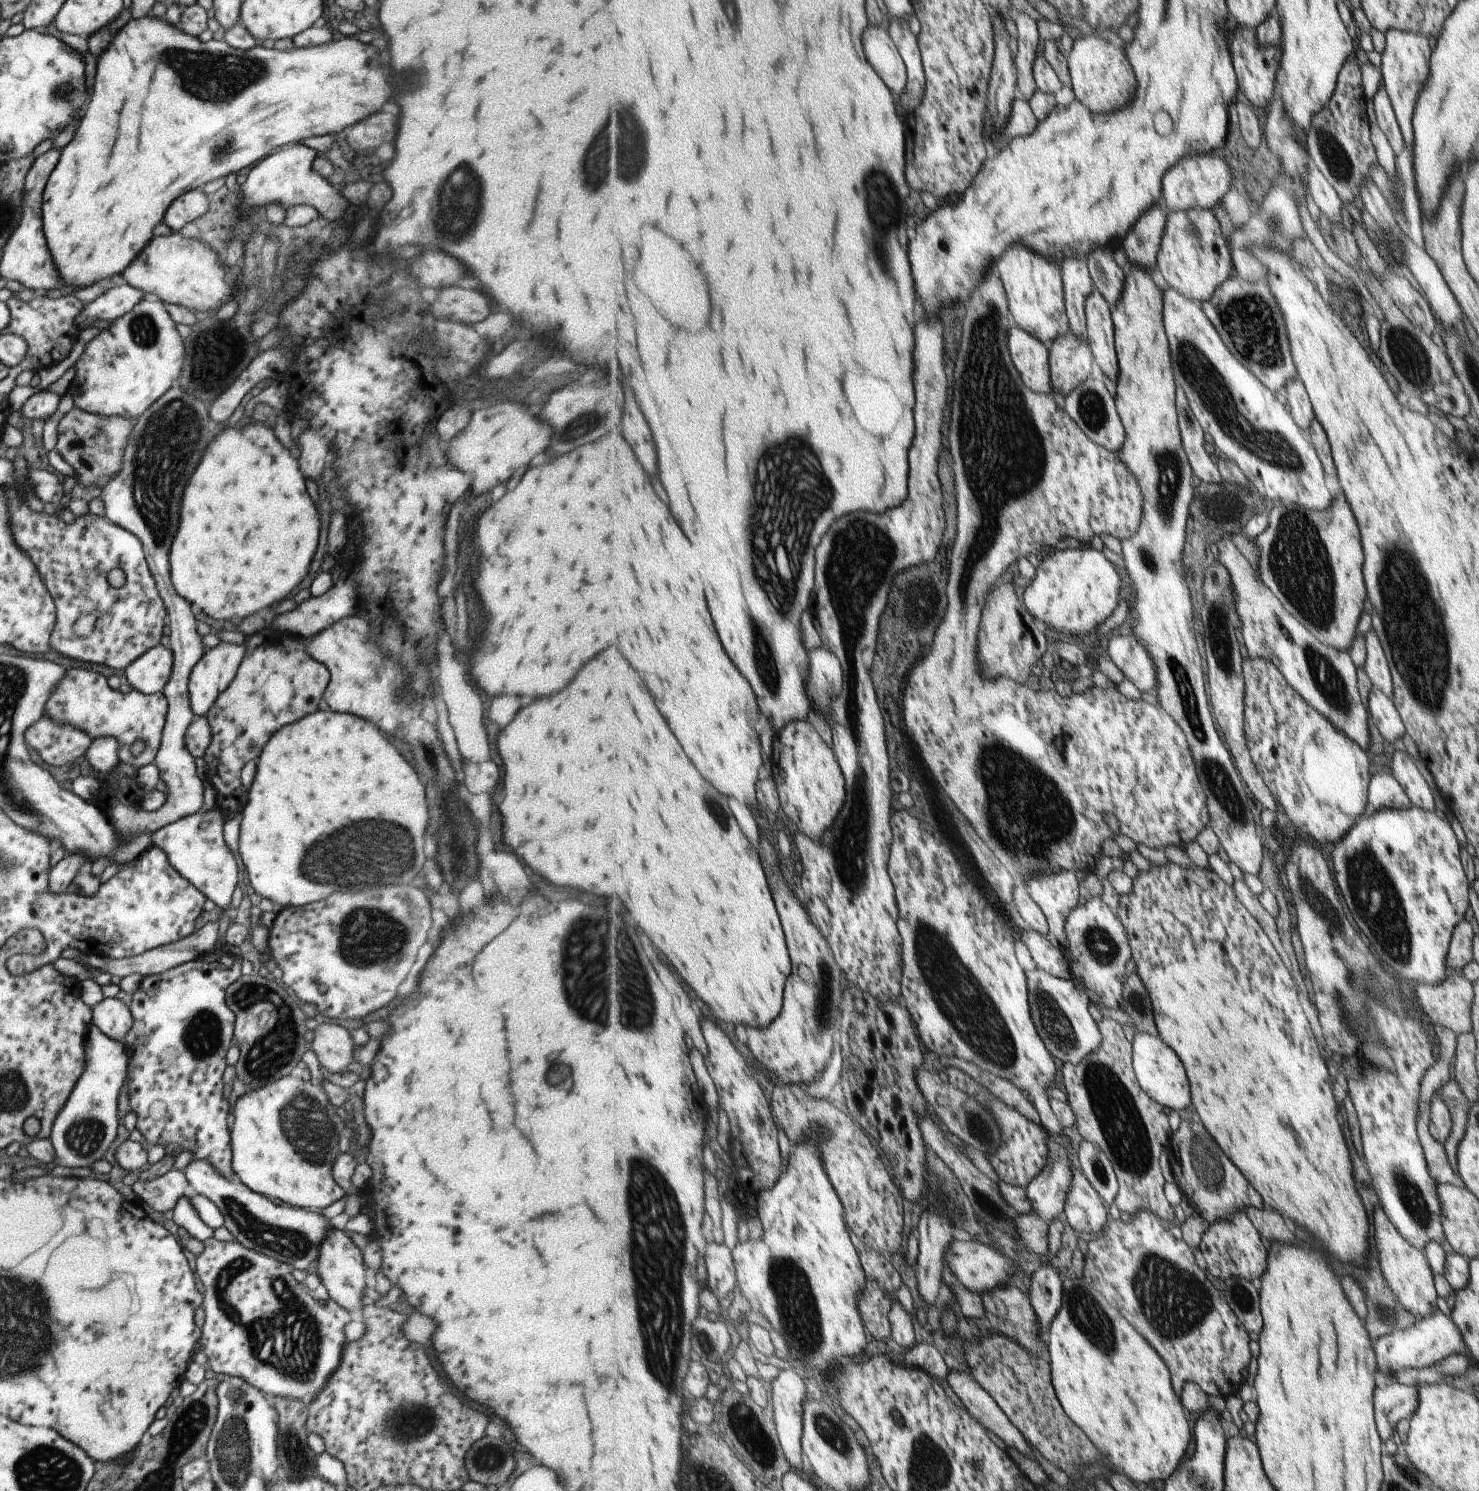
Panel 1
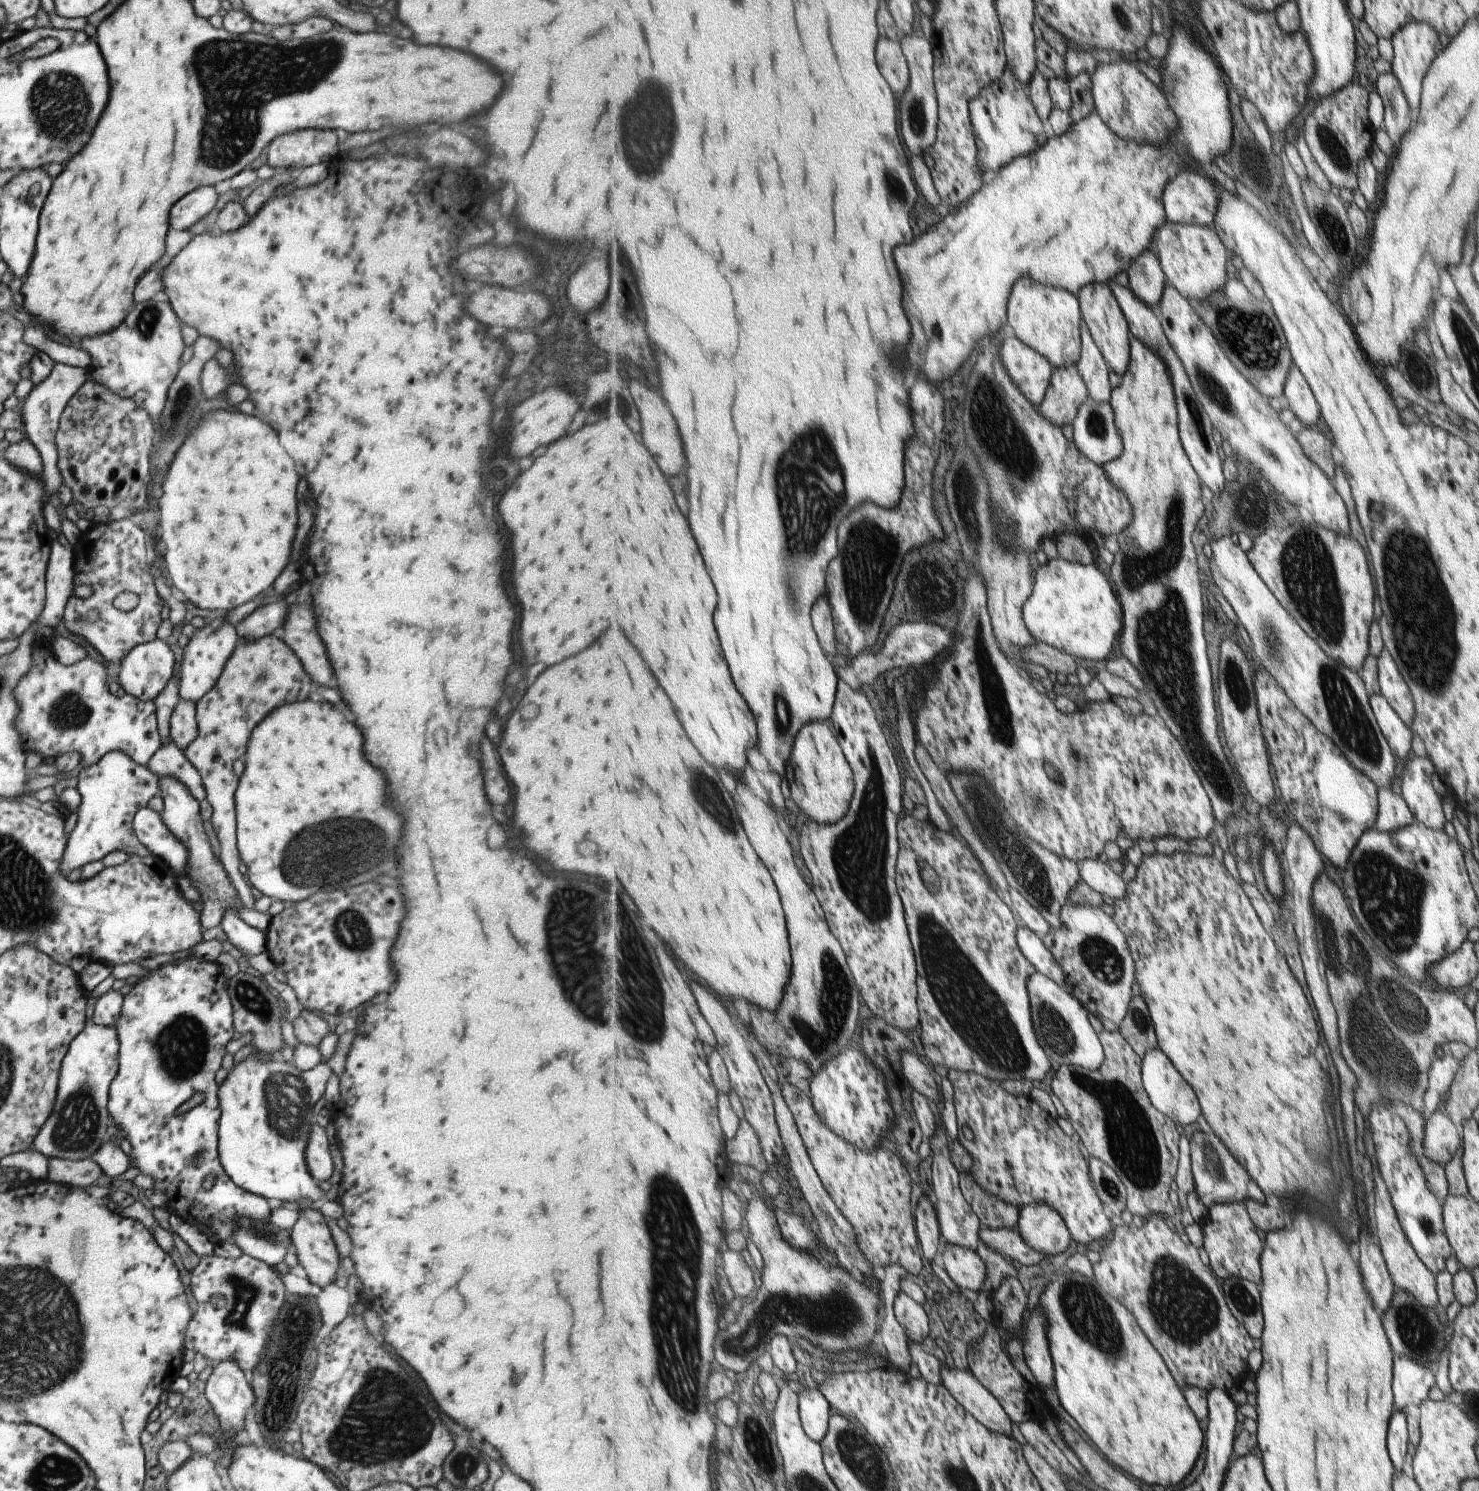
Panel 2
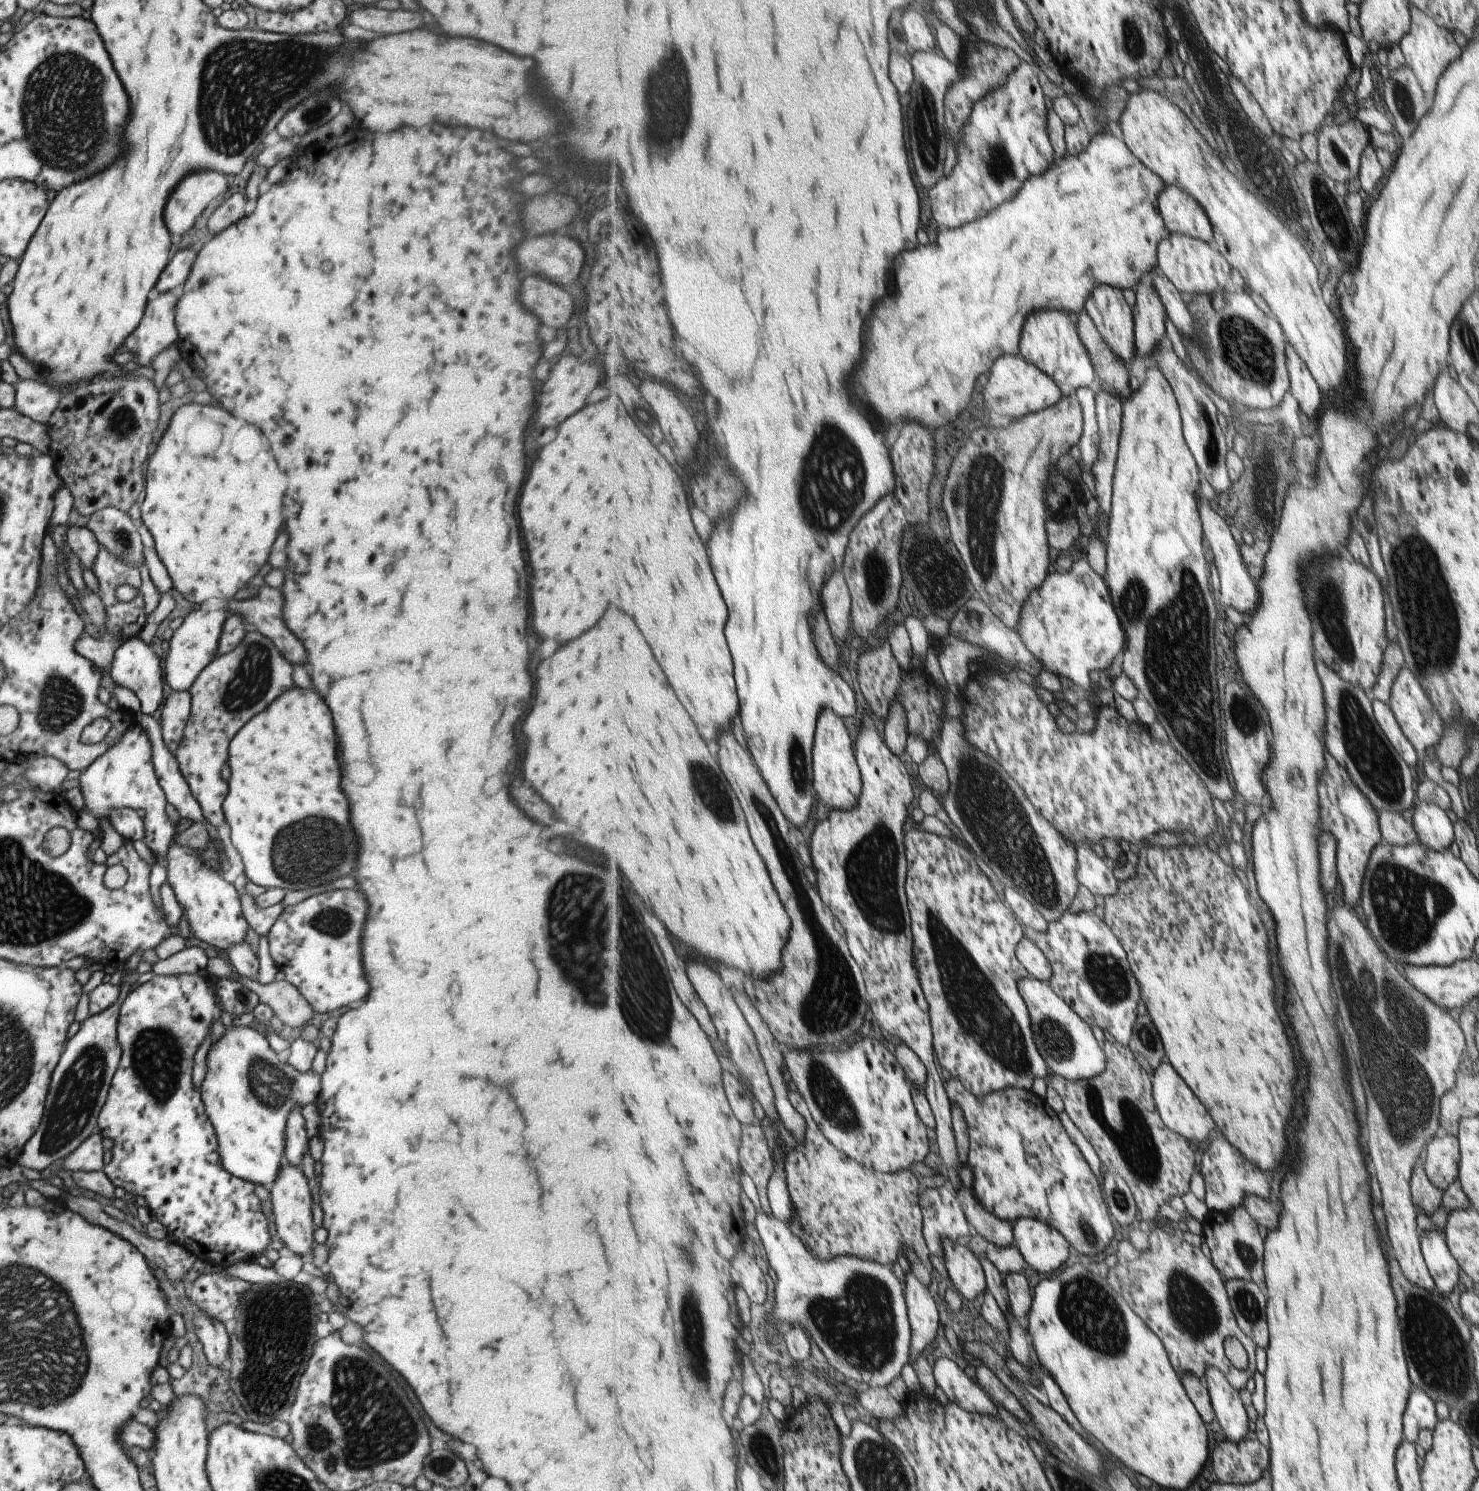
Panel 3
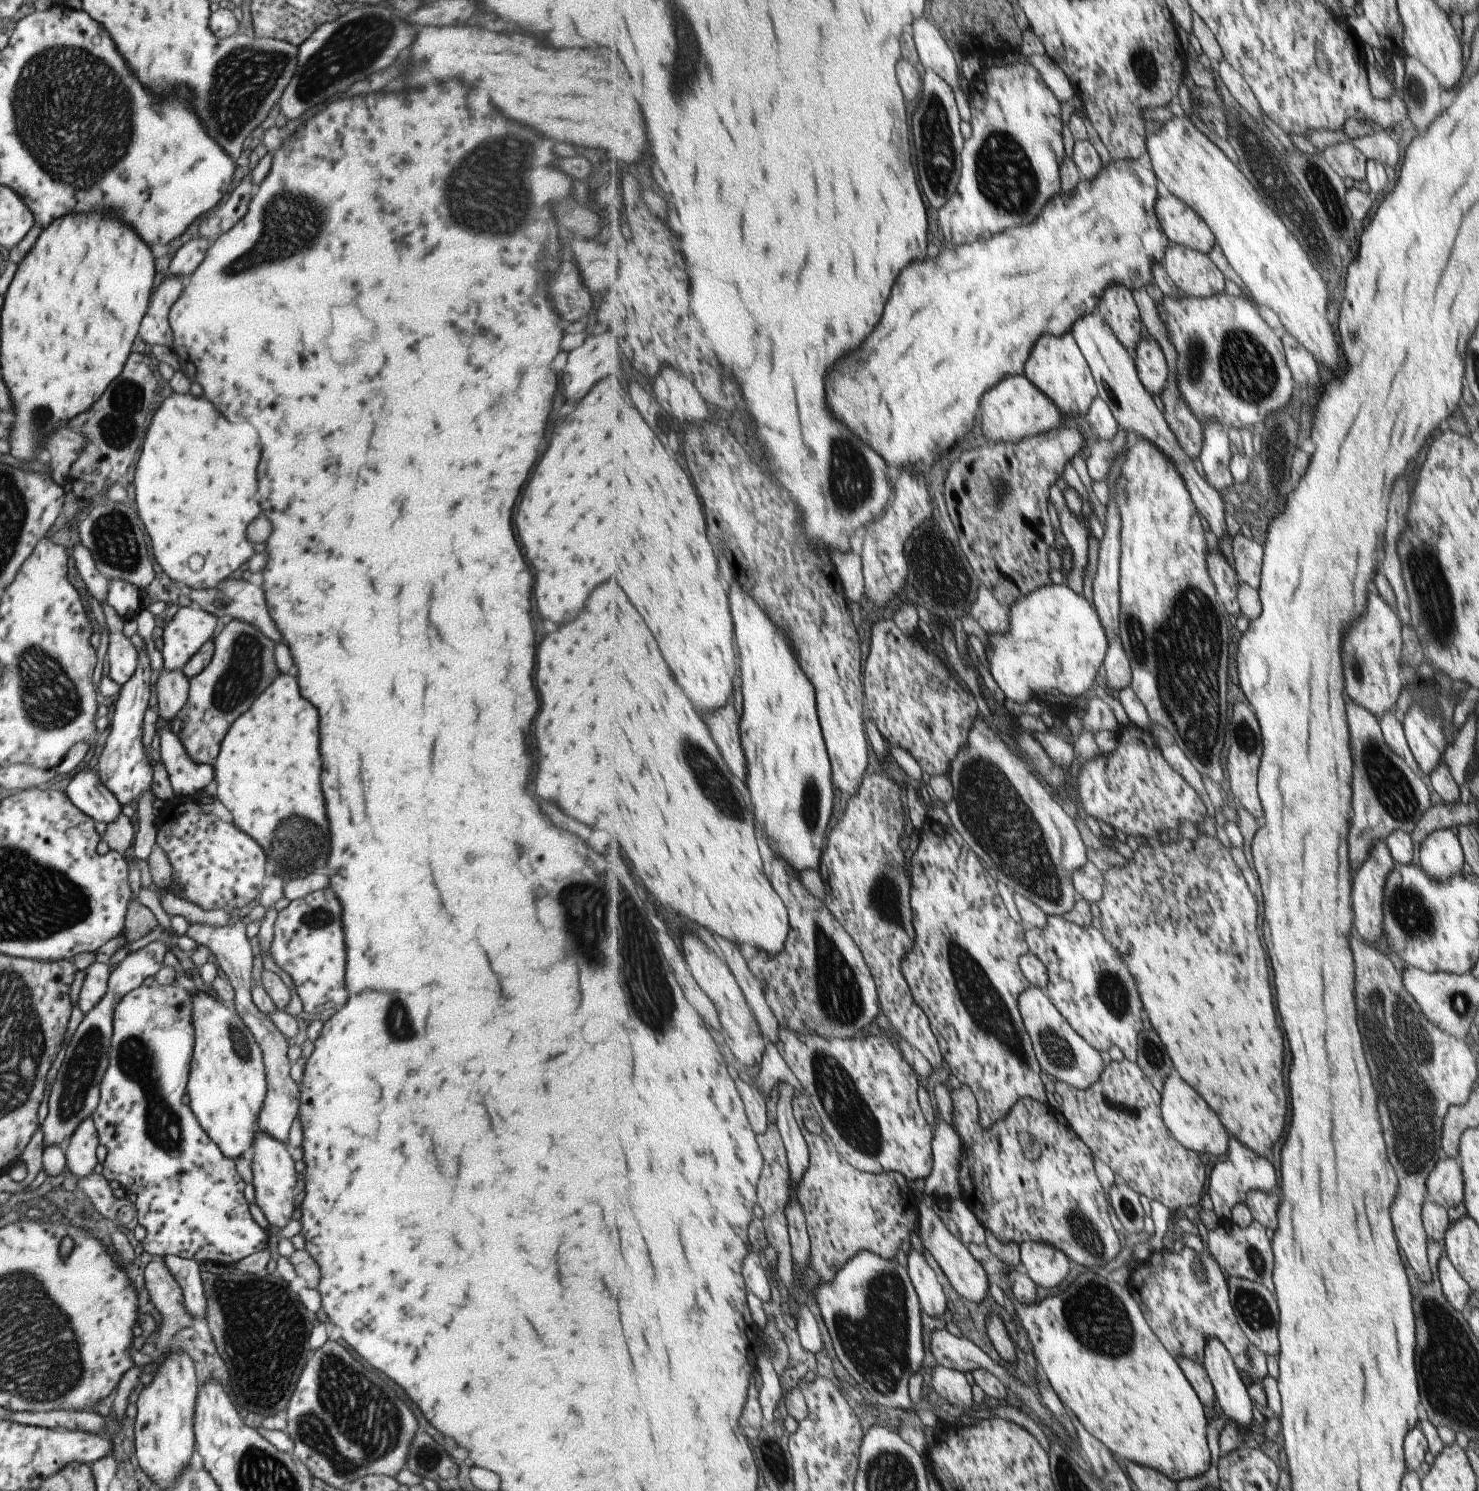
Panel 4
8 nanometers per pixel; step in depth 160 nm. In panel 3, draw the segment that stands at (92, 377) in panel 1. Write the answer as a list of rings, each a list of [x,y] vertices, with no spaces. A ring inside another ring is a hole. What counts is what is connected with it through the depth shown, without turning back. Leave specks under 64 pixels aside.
[[[167,291],[159,293],[159,296],[154,300],[149,300],[139,326],[125,340],[123,348],[128,352],[131,351],[137,354],[137,359],[132,360],[136,360],[140,364],[142,371],[146,371],[148,364],[153,357],[156,357],[157,353],[164,351],[169,345],[177,344],[178,334],[174,323],[174,306],[177,299],[170,291]]]

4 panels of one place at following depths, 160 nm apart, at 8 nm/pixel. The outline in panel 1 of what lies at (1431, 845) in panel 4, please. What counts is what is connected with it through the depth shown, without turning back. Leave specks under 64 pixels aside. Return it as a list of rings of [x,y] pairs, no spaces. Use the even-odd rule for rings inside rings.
[[[1395,751],[1390,757],[1392,774],[1408,795],[1411,806],[1434,812],[1436,806],[1433,804],[1433,796],[1415,762],[1403,751]]]

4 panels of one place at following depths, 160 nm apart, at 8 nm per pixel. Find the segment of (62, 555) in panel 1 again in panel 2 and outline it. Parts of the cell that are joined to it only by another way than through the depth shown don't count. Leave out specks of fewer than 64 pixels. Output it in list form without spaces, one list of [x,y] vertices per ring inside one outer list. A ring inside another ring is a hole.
[[[119,519],[103,524],[91,524],[89,528],[81,533],[77,542],[72,546],[74,558],[74,575],[72,584],[85,584],[91,588],[91,596],[87,598],[76,598],[70,595],[65,603],[62,614],[62,622],[69,632],[85,638],[107,662],[120,662],[124,654],[129,652],[136,644],[146,643],[155,639],[155,630],[161,620],[161,600],[159,600],[156,588],[154,587],[153,576],[151,575],[149,563],[149,548],[147,536],[143,528],[137,528],[129,519]],[[119,592],[133,592],[138,596],[138,604],[129,612],[121,612],[111,606],[111,600]]]

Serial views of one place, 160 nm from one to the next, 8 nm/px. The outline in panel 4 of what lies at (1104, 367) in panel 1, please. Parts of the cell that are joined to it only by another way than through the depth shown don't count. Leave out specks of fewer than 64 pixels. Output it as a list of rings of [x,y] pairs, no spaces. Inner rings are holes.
[[[1121,283],[1111,285],[1096,304],[1096,309],[1104,314],[1120,341],[1135,355],[1138,345],[1144,340],[1144,324],[1133,291]]]

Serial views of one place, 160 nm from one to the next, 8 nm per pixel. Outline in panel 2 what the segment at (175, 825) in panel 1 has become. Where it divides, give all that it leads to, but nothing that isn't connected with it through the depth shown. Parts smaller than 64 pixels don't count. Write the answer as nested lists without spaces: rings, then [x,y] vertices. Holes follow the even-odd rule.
[[[141,806],[133,815],[131,828],[136,839],[174,872],[184,876],[186,848],[169,834],[160,819],[160,813]],[[227,911],[220,920],[220,925],[223,937],[246,959],[265,950],[264,933],[247,926],[245,921],[239,919],[237,912]]]

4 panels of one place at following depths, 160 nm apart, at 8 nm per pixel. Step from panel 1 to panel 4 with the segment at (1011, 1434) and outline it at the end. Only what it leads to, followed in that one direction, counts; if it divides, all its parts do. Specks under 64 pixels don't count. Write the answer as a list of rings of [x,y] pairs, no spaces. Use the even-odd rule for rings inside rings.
[[[937,1364],[931,1382],[934,1390],[942,1399],[966,1411],[974,1412],[973,1386],[969,1384],[964,1372]]]

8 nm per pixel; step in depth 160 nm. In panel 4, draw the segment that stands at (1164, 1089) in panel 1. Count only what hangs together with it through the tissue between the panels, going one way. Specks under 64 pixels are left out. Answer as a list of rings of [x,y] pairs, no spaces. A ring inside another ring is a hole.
[[[1177,1072],[1171,1073],[1171,1076],[1164,1084],[1164,1090],[1161,1094],[1162,1113],[1165,1124],[1167,1124],[1169,1130],[1172,1131],[1183,1146],[1199,1153],[1204,1158],[1211,1154],[1223,1156],[1223,1154],[1230,1152],[1230,1142],[1233,1135],[1222,1123],[1221,1116]]]

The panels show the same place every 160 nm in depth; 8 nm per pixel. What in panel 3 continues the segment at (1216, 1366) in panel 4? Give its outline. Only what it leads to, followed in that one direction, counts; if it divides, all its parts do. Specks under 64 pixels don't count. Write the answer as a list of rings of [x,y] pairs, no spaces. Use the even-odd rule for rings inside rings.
[[[1215,1367],[1207,1370],[1205,1380],[1210,1390],[1216,1418],[1227,1439],[1241,1442],[1243,1438],[1249,1437],[1249,1416],[1239,1390],[1232,1385],[1222,1370]]]

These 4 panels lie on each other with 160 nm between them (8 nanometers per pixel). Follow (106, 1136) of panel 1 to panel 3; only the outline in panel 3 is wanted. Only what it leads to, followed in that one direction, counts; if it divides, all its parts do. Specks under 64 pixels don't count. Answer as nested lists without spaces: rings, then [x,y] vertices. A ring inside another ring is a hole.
[[[121,964],[122,968],[121,978],[118,982],[119,992],[116,1001],[109,1005],[105,1010],[97,1014],[89,1015],[86,1019],[79,1023],[77,1032],[67,1040],[64,1049],[61,1051],[55,1068],[52,1070],[47,1094],[44,1100],[44,1111],[37,1125],[33,1131],[31,1138],[22,1146],[17,1164],[23,1169],[31,1171],[40,1171],[48,1169],[51,1164],[56,1163],[57,1160],[62,1160],[71,1151],[74,1151],[87,1136],[97,1130],[96,1120],[106,1099],[111,1077],[120,1059],[120,1046],[116,1037],[116,1022],[118,1019],[118,1012],[122,1000],[130,991],[131,984],[137,982],[137,977],[134,971],[128,972],[125,969],[125,964]]]

